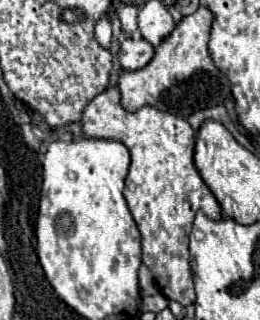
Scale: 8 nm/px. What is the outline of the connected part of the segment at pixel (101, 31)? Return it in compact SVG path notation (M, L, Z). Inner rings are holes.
M102 16L102 18L96 22L96 40L98 40L102 46L110 48L110 38L112 38L110 20L108 20L108 16Z

